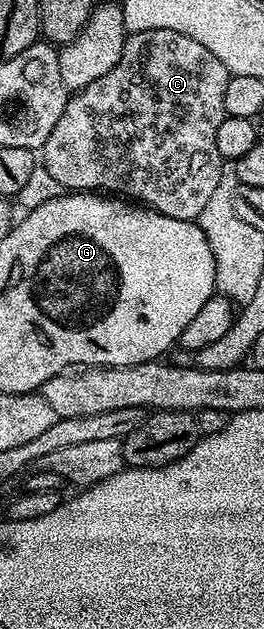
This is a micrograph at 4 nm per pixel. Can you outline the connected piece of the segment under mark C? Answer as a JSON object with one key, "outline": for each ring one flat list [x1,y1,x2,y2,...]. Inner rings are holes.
{"outline":[[156,29,155,31,139,31,129,33,125,39,123,55,119,55,119,63,107,71,107,75,102,75,100,79,95,79,87,87,76,90,70,96,69,102,63,107,63,115,59,115,59,123,55,123,51,135,47,135,47,143,39,150,39,161,43,166,43,173,50,177,60,188,65,191,104,191,109,195,120,195,125,199,132,199,157,213,171,215,171,219,183,219,184,221,196,221,197,216,207,207,211,200,211,194,215,192,215,187,219,187,221,178,221,166,223,164,219,155,219,147,215,147,215,134,219,132,219,123,223,123,225,118,225,108,223,107,223,94,227,91,227,83,231,74,203,43,198,43,191,39,191,35,179,35,179,31,167,31,166,29]]}

